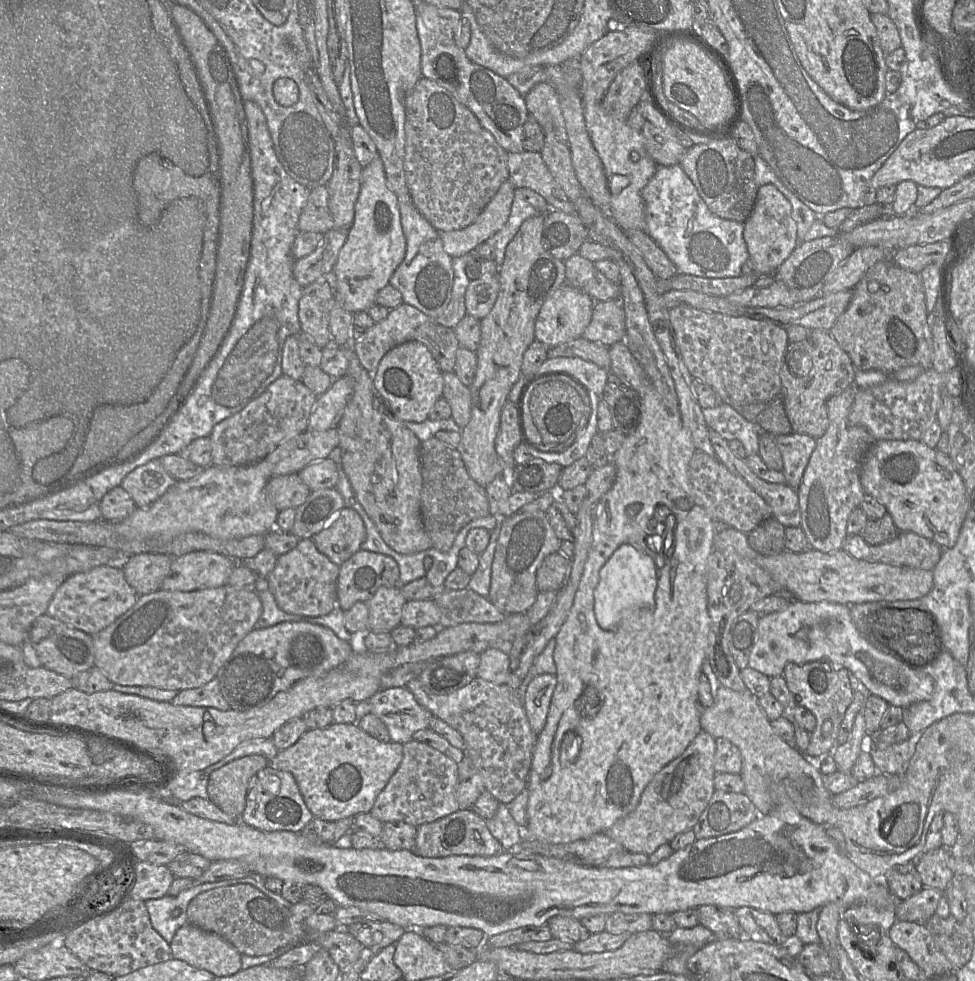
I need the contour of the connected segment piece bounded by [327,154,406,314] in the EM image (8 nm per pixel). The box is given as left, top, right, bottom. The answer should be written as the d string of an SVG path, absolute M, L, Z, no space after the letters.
M379 154L363 169L361 190L355 205L355 218L348 230L348 238L343 245L332 275L327 279L335 291L335 301L345 310L355 314L367 311L373 304L378 292L390 284L390 278L402 263L406 254L406 238L401 223L398 198L389 189L384 164Z

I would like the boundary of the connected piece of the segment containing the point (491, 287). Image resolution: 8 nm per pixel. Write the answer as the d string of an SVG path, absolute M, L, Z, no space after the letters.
M484 274L470 281L465 292L466 312L483 319L493 308L498 297L500 283L497 274Z

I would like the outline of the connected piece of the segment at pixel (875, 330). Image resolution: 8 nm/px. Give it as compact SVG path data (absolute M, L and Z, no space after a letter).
M891 259L875 263L852 290L846 310L830 330L839 346L849 355L853 365L862 370L893 373L908 366L932 368L932 334L919 273L897 266Z

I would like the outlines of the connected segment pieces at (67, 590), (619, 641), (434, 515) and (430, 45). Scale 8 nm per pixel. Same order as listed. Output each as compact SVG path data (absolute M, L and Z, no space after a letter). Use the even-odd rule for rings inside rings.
M121 563L97 566L67 577L54 593L46 614L88 635L107 628L132 608L139 597L125 580Z
M649 381L648 386L642 386L637 392L640 395L641 399L641 421L635 430L630 435L627 435L622 446L611 456L611 461L615 464L616 466L616 478L615 482L612 486L612 488L602 496L602 498L598 501L598 509L596 512L596 516L594 517L593 520L593 528L592 528L592 543L588 551L588 557L586 560L586 563L584 565L584 570L582 573L582 577L577 589L577 592L574 597L574 602L573 605L570 609L570 612L565 620L565 622L562 624L559 632L555 636L556 640L556 647L554 650L553 654L553 659L556 665L556 677L557 677L557 684L555 687L555 690L553 692L553 696L550 702L550 707L547 715L547 720L546 724L543 728L543 730L540 732L540 734L537 736L537 741L535 743L535 747L532 753L532 759L531 759L531 768L527 780L527 789L529 793L529 798L528 798L528 804L527 804L527 817L528 817L528 822L526 827L523 829L523 839L525 840L541 840L549 843L554 843L554 844L565 844L565 843L570 843L574 842L577 840L582 840L582 839L587 839L591 837L594 834L597 833L604 833L607 829L609 829L617 820L620 818L625 817L629 813L631 813L639 804L641 795L646 788L646 786L651 782L651 780L654 778L654 776L663 768L665 767L669 762L674 760L675 758L679 757L685 750L686 748L691 744L691 742L696 738L696 736L702 731L701 724L700 724L700 716L701 716L701 711L702 708L699 704L699 678L702 674L702 665L704 660L707 658L707 649L709 646L709 632L711 628L711 618L708 613L708 600L707 600L707 565L708 565L708 559L709 555L713 552L714 547L713 547L713 541L714 541L714 536L715 536L715 522L713 519L708 515L706 510L703 508L703 506L700 504L700 501L697 499L695 496L691 485L690 485L690 480L689 480L689 464L690 460L696 451L696 447L694 445L694 442L692 440L690 432L685 428L681 415L680 414L672 414L670 413L666 406L663 403L663 400L660 396L660 394L657 392L651 381ZM622 544L631 544L635 546L637 549L642 550L647 553L647 551L652 549L655 554L655 562L657 565L657 577L658 577L658 584L657 584L657 589L655 592L655 608L654 609L647 609L647 608L631 608L626 611L623 611L621 620L617 627L612 630L603 630L597 623L595 612L594 612L594 590L597 587L597 584L599 582L599 572L600 569L603 567L603 565L607 562L607 560L610 558L610 556L615 552L615 550Z
M436 437L421 442L420 463L423 482L420 500L422 523L432 547L447 552L465 525L491 514L489 500L485 489L469 476L459 451Z
M422 2L416 9L416 29L421 46L422 76L437 82L451 92L490 132L508 153L523 152L523 126L528 111L524 97L505 78L478 65L466 57L457 44L457 26L461 18L458 10Z

